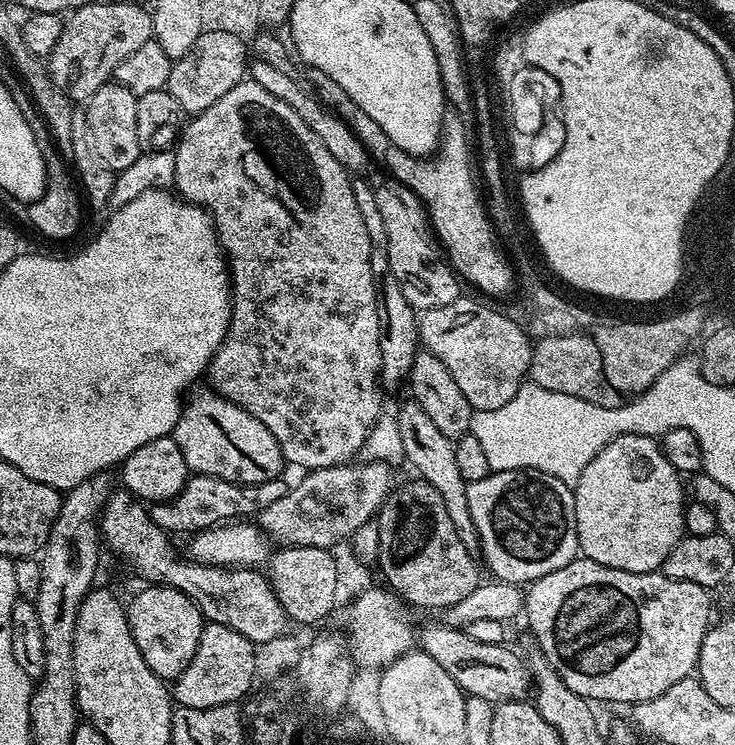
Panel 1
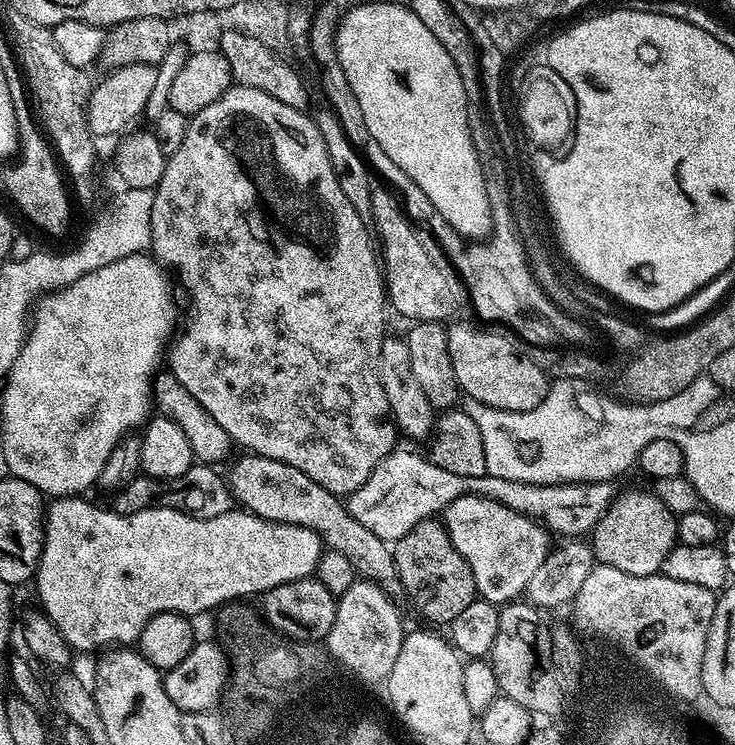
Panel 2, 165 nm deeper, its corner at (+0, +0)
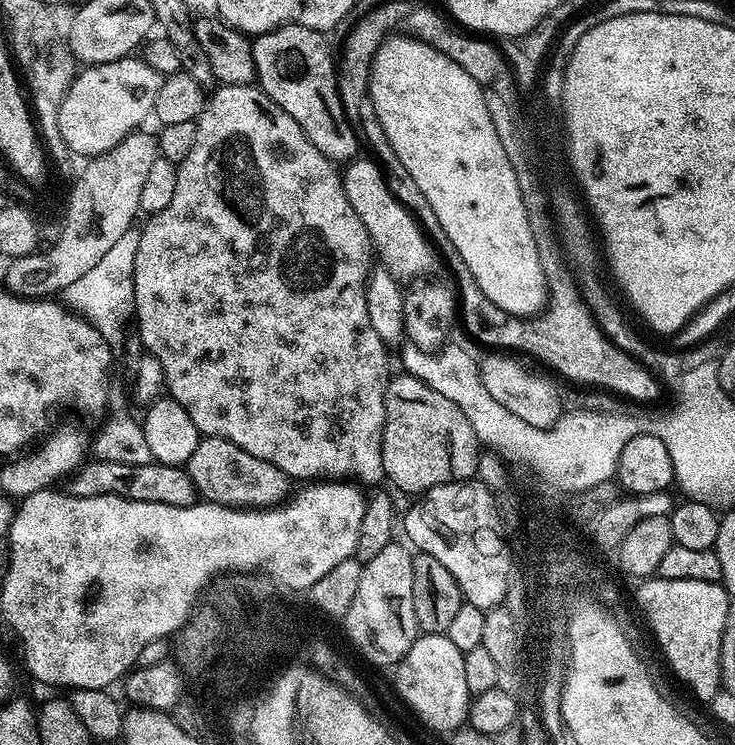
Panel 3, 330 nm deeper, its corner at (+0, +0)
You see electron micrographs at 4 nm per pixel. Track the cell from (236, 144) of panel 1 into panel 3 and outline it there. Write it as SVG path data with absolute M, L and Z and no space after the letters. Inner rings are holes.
M226 84L217 87L217 89L213 96L211 93L207 97L202 114L195 120L194 146L190 149L190 154L186 154L186 158L176 169L178 182L174 186L171 202L167 204L166 210L158 210L145 219L148 221L145 222L144 226L142 225L142 231L138 238L138 254L134 256L134 306L136 307L134 328L135 331L136 328L140 331L139 343L143 345L143 351L162 366L167 395L174 402L178 402L178 406L182 406L182 410L186 410L186 414L190 414L190 422L194 422L194 426L204 436L217 436L234 442L234 446L246 450L246 454L254 454L254 458L262 458L262 462L270 462L274 466L278 466L278 470L282 470L293 481L355 482L360 486L376 484L379 480L385 479L384 467L382 466L382 438L384 437L384 419L386 418L386 386L390 379L390 371L388 372L389 349L382 342L382 338L378 338L374 326L370 326L370 314L366 310L368 278L374 268L372 265L372 260L374 264L372 240L368 237L368 231L362 218L358 218L358 214L354 214L354 206L350 206L350 198L346 198L341 169L333 161L325 158L322 150L318 150L318 146L314 146L314 142L310 142L310 138L306 138L302 126L298 126L298 122L294 122L294 118L290 118L290 114L286 114L286 110L282 110L282 106L275 104L262 89L252 84Z

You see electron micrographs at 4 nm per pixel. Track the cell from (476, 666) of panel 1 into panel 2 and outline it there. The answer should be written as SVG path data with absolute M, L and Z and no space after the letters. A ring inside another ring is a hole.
M255 454L240 455L244 456L231 461L232 473L227 473L226 483L232 489L233 501L243 511L270 522L297 524L314 530L320 535L321 545L338 554L346 554L356 573L363 579L372 580L385 590L397 587L396 558L389 541L366 530L358 518L348 513L347 503L341 497L314 482L314 478L306 478L302 470L294 470L294 466L286 462Z

